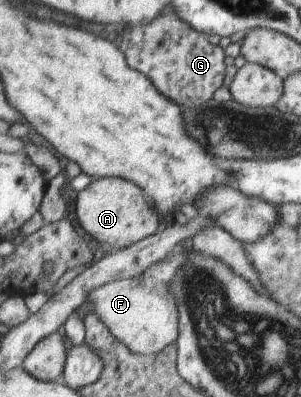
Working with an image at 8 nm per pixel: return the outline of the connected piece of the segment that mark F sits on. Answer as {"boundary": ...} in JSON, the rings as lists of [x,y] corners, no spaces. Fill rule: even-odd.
{"boundary":[[[178,248],[139,277],[103,285],[88,297],[95,304],[95,313],[129,350],[137,354],[156,355],[179,341],[179,307],[169,287],[186,263],[187,252],[186,248]]]}

